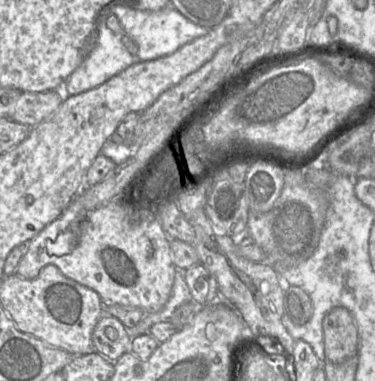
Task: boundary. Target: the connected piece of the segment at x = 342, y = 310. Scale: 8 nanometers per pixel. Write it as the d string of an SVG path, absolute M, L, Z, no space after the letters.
M334 307L325 315L323 333L327 360L340 364L358 354L358 329L345 307Z

